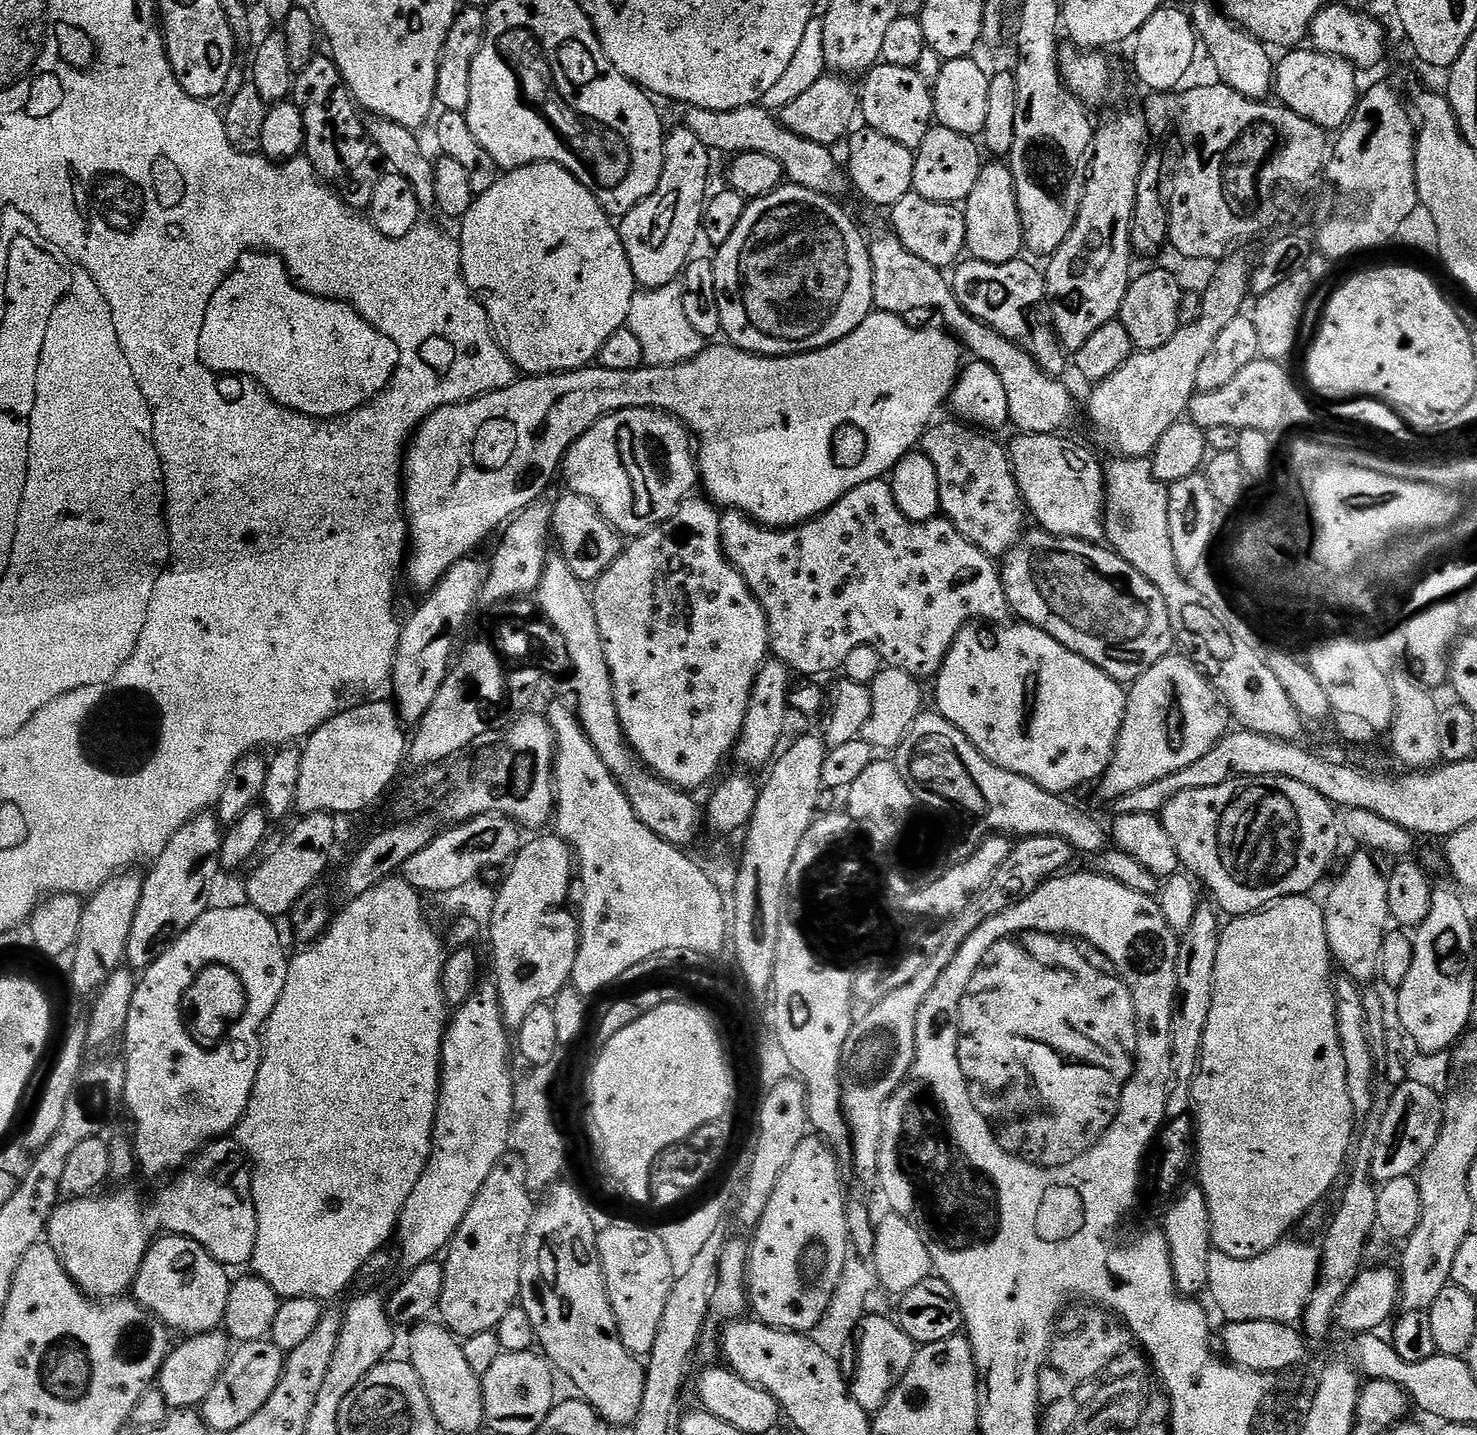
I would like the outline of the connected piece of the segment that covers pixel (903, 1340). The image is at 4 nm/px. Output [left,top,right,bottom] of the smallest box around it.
[840,1315,915,1413]

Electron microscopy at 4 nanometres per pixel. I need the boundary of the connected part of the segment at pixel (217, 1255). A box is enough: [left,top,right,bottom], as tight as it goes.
[46,1138,258,1301]

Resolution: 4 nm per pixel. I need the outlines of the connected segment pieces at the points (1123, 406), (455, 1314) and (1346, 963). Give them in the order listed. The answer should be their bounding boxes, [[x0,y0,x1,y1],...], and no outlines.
[[1088,255,1250,458],[438,1155,534,1338],[1323,850,1390,986]]

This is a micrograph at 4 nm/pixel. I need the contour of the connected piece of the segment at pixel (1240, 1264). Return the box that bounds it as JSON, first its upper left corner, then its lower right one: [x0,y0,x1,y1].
[1207,1239,1321,1325]

